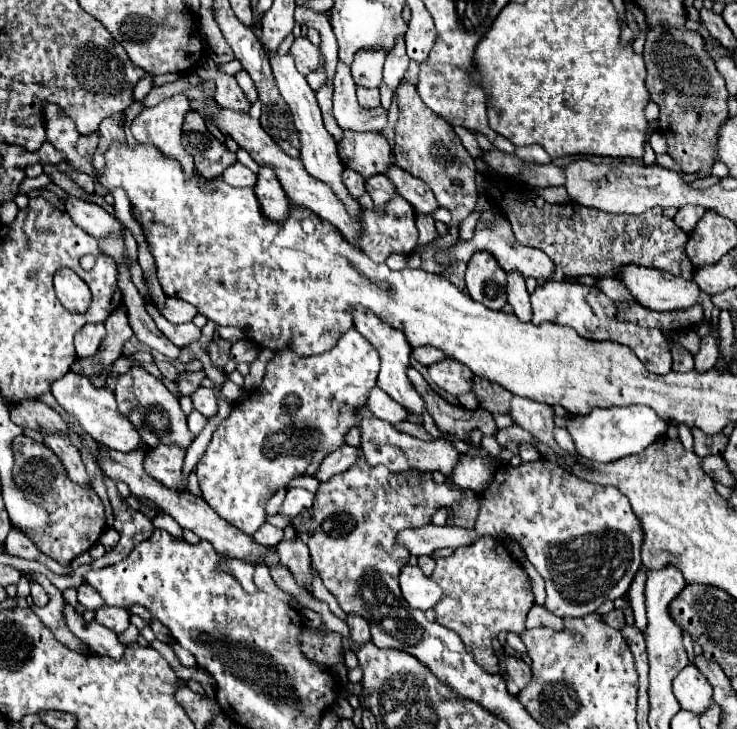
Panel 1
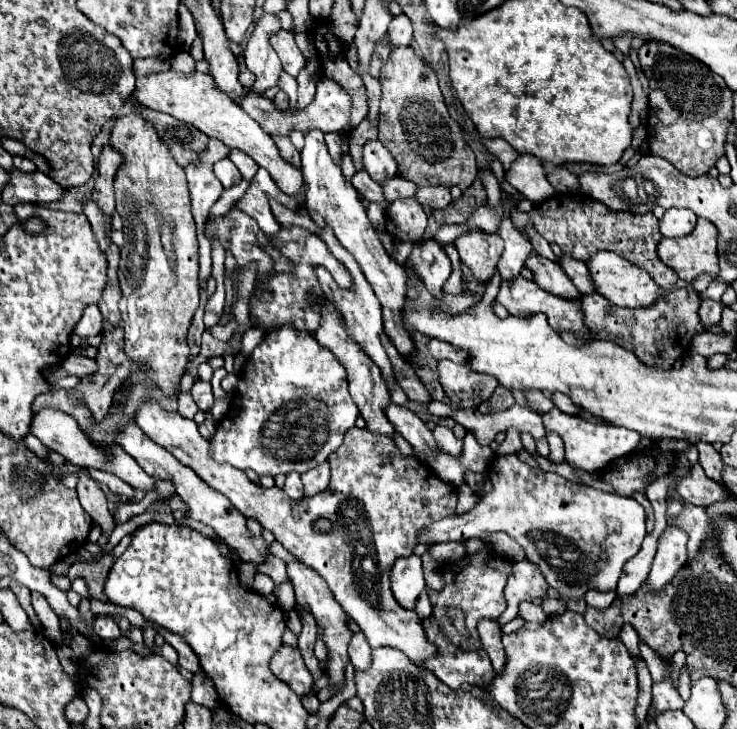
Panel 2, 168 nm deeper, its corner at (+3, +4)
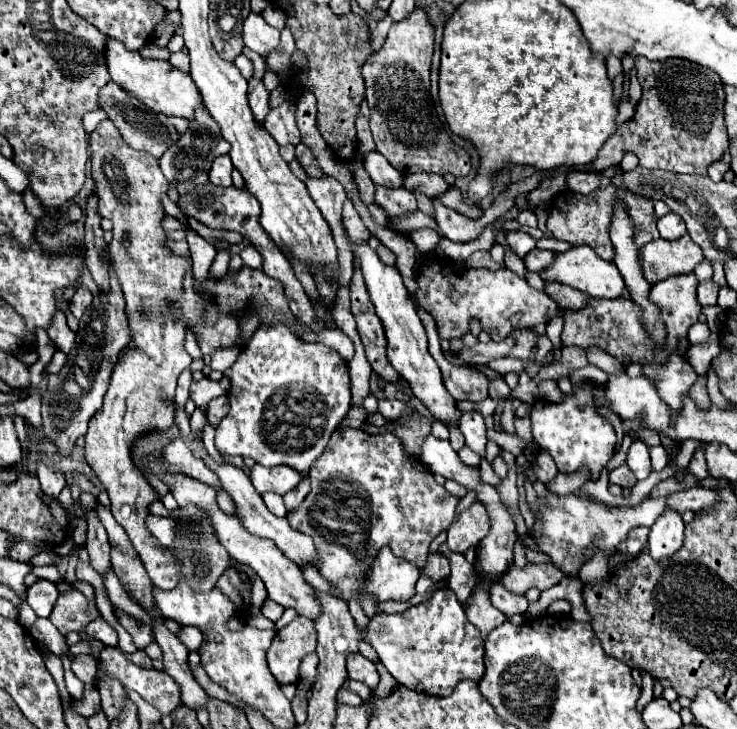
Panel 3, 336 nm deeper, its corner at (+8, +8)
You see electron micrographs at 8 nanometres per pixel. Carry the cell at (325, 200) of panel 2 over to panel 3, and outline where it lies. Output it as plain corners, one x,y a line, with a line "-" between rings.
352,243
352,253
360,259
362,263
362,275
368,287
368,293
374,301
376,313
382,319
386,337
388,337
388,359
392,363
392,367
398,371
398,375
402,379
408,381
414,397
418,397
426,409
432,413
432,417
440,423
444,423
446,427
450,425
458,425
460,419
460,411
456,407
456,401
452,399
452,395
448,395
444,383
442,383
442,373
438,363
432,359
432,355
428,353
428,339
426,339
426,331
424,325
416,313
416,305
408,293
408,289
402,283
402,277
398,273
396,267
388,267
378,259
378,253
374,249
368,247
368,243
364,245
356,245

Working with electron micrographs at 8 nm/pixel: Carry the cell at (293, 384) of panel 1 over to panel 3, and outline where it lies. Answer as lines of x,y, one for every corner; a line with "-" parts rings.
282,323
258,329
224,375
230,379
230,411
216,427
216,449
228,455
252,457
264,467
290,465
298,473
306,475
310,465
326,449
332,431
350,409
350,377
346,361
322,343
296,339
296,335
292,335

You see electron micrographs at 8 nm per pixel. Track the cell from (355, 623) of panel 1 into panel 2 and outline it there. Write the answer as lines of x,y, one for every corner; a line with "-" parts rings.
361,631
353,633
349,643
349,659
357,671
365,671
371,665
371,647

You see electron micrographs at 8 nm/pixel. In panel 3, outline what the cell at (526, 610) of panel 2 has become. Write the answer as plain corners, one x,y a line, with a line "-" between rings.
494,581
488,593
490,593
492,605
494,605
498,611
502,611
506,617
516,615
516,613
522,615
522,613
528,609
528,599
526,599
524,595
516,595
516,593
508,591
502,581

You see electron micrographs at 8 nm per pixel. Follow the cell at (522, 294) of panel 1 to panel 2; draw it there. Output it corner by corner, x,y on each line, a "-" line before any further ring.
507,203
507,207
505,207
505,219
503,219
501,227
499,227
499,235
505,241
505,251
503,251
501,259
499,259
497,269
499,269
503,281
511,281
511,279
515,279
519,275
519,271
521,271
527,255
533,249
531,243
513,227
513,223
509,219
509,209
511,207
513,205

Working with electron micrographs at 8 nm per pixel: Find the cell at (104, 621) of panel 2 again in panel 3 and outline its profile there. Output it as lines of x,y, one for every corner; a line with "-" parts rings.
102,617
100,619
94,619
92,623
88,623
86,635
90,639
96,639
96,641
104,643
106,647
116,647
118,645
118,633

